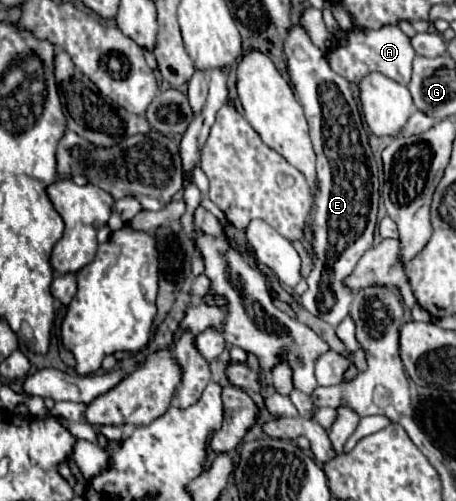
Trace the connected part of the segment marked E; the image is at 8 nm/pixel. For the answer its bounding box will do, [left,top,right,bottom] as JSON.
[284,21,380,327]

